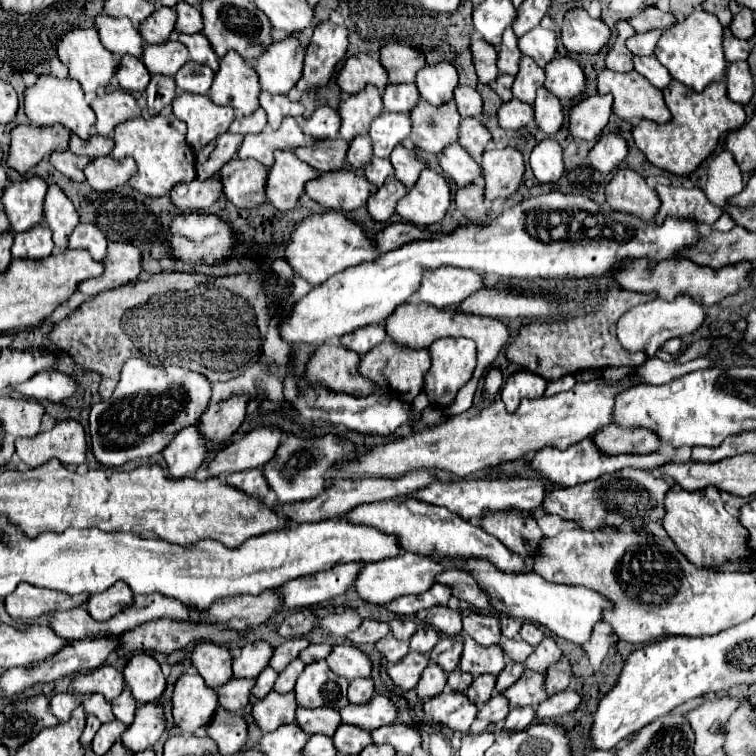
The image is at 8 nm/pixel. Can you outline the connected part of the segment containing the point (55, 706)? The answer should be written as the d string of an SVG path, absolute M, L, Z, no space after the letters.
M62 692L62 694L56 694L50 698L50 712L60 720L60 722L66 722L66 718L70 718L70 712L80 706L80 700L82 696L74 694L74 692Z

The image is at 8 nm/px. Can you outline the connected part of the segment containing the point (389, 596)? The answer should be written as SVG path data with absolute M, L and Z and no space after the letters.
M404 552L400 556L386 558L382 562L366 562L358 574L354 588L358 590L360 598L372 604L388 604L394 598L400 598L406 594L422 594L430 590L432 584L436 584L436 564L430 558L424 558L420 554Z

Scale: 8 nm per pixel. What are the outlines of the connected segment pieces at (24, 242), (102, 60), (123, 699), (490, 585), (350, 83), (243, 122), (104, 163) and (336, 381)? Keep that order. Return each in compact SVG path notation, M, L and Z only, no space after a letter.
M36 224L34 228L14 236L12 258L46 258L52 254L52 250L52 230L48 224Z
M84 28L84 30L70 30L62 36L60 44L58 44L58 58L66 64L70 78L78 80L82 90L84 90L85 100L90 103L96 98L96 88L98 86L106 86L108 80L114 76L116 68L118 68L118 56L110 54L94 28Z
M124 688L124 690L122 690L122 694L120 694L118 698L114 698L110 704L112 704L112 710L114 710L116 720L124 722L126 726L134 720L136 702L134 702L134 698L132 698L132 694L130 694L130 690L128 690L128 688Z
M468 560L462 566L466 572L470 572L488 592L494 600L502 600L504 602L504 614L518 618L518 620L530 620L536 624L546 626L550 632L554 632L556 636L570 640L578 646L584 646L590 636L592 630L598 622L602 622L602 614L604 610L612 610L614 604L612 600L608 600L606 596L584 588L584 586L568 586L568 584L554 584L544 580L540 574L536 572L528 572L528 574L504 574L500 570L496 570L494 566L490 566L490 562L486 560Z
M360 52L360 54L346 58L342 70L336 76L336 84L344 96L350 96L362 90L366 84L372 84L384 90L384 86L388 84L388 78L378 60Z
M258 108L250 116L236 116L232 126L230 126L230 132L236 132L236 134L258 134L264 128L266 128L266 114L264 114L262 108Z
M102 156L102 158L94 158L86 168L86 182L98 190L98 192L108 192L108 190L116 190L120 186L124 186L130 178L130 174L134 174L136 166L132 158L124 158L124 160L114 160L112 156Z
M326 342L316 348L312 354L306 376L308 380L320 380L330 390L348 392L352 396L368 396L372 394L378 384L370 378L364 378L358 370L360 356L352 350L346 350L338 342Z

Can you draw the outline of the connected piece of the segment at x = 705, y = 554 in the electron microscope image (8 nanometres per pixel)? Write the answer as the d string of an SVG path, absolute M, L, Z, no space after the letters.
M674 484L664 498L664 518L662 528L674 540L678 550L686 554L690 562L698 568L722 566L726 560L730 562L750 562L754 550L746 546L746 530L738 522L738 518L730 516L720 500L720 491L713 486L688 492Z

